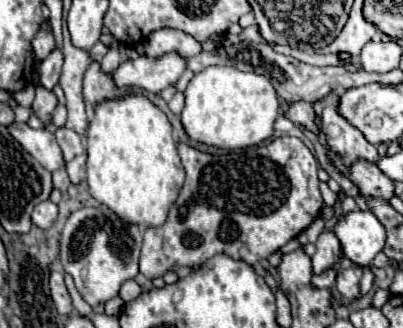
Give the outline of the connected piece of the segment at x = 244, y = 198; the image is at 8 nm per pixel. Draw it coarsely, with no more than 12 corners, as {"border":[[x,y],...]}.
{"border":[[296,137],[178,153],[186,181],[140,273],[216,253],[256,265],[316,217]]}

